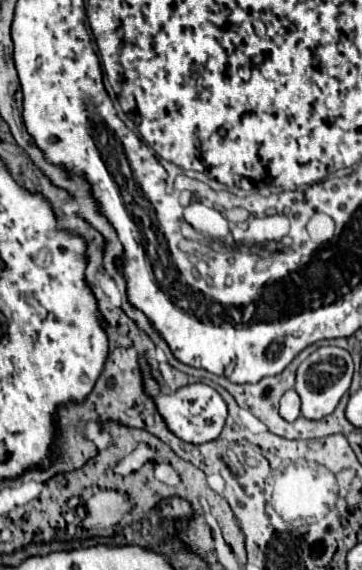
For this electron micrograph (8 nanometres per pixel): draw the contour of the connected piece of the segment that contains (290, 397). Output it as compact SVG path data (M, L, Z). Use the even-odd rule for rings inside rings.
M288 390L280 400L280 416L286 422L294 422L300 416L300 398L294 390Z

